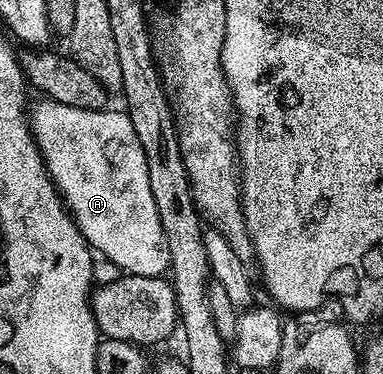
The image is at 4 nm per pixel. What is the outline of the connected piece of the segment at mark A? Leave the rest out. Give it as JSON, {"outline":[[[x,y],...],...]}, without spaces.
{"outline":[[[46,97],[38,101],[29,111],[31,135],[88,247],[92,252],[100,251],[100,256],[117,265],[122,274],[166,276],[171,265],[169,241],[165,241],[161,217],[157,217],[145,149],[141,149],[126,110],[77,109]]]}

